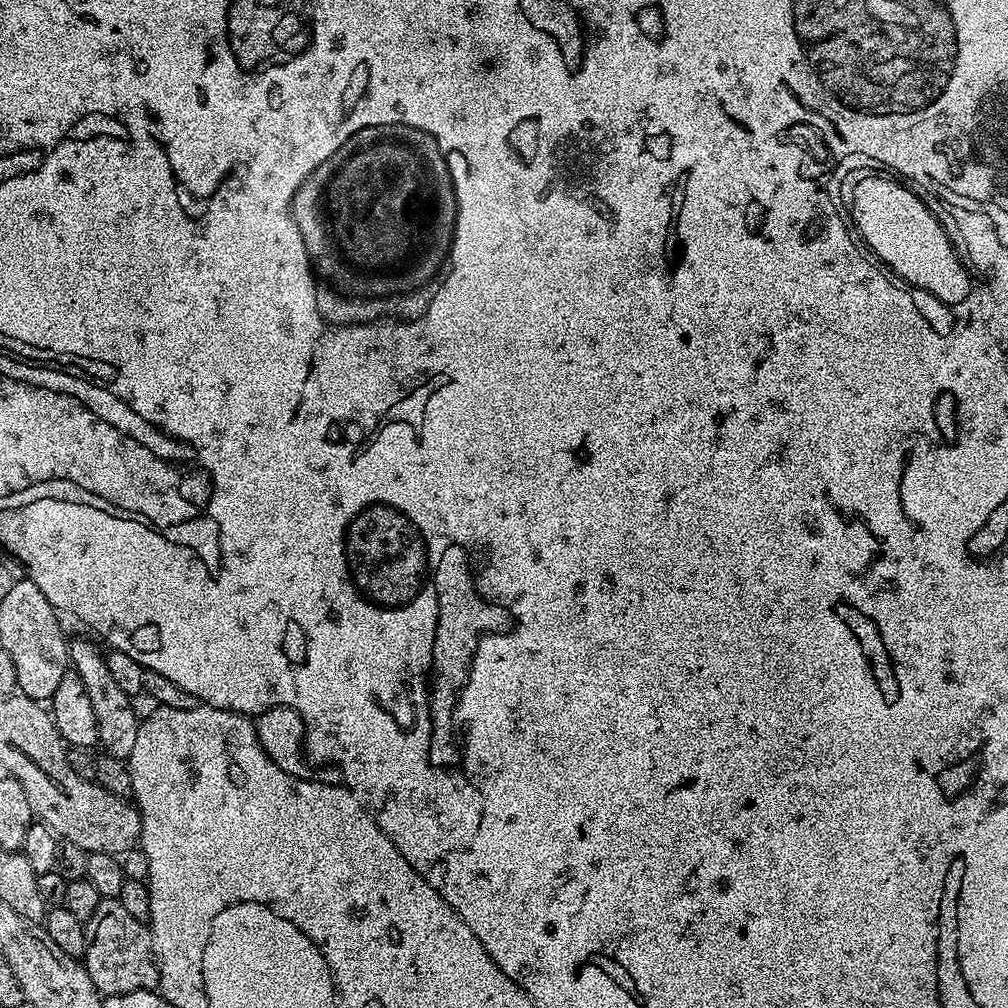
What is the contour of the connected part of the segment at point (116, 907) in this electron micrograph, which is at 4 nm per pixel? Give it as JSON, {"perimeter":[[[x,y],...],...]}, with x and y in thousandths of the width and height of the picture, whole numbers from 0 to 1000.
{"perimeter":[[[101,891],[97,895],[97,903],[93,903],[93,907],[85,915],[83,930],[85,938],[81,955],[89,966],[89,974],[93,974],[100,989],[158,981],[159,958],[155,942],[151,939],[148,918],[132,911],[117,891]]]}

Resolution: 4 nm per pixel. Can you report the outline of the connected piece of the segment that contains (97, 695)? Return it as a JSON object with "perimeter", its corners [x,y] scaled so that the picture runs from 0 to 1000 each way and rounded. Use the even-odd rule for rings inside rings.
{"perimeter":[[[72,634],[67,641],[67,653],[70,662],[81,673],[81,681],[85,681],[89,696],[93,696],[93,712],[97,712],[97,738],[98,741],[103,741],[100,742],[102,749],[126,755],[129,744],[133,744],[133,735],[137,732],[140,711],[135,710],[131,703],[132,691],[127,690],[125,685],[121,685],[121,681],[117,681],[117,676],[109,669],[106,650],[100,647],[99,651],[100,640],[94,634],[91,635]]]}

